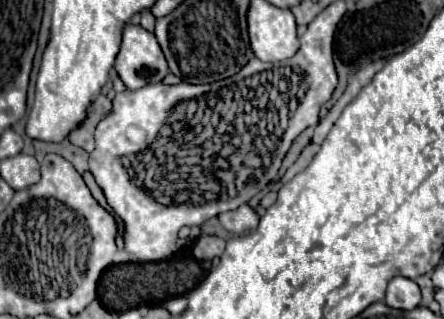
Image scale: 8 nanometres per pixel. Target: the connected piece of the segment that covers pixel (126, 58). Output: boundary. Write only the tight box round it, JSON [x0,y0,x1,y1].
[116,24,168,90]

